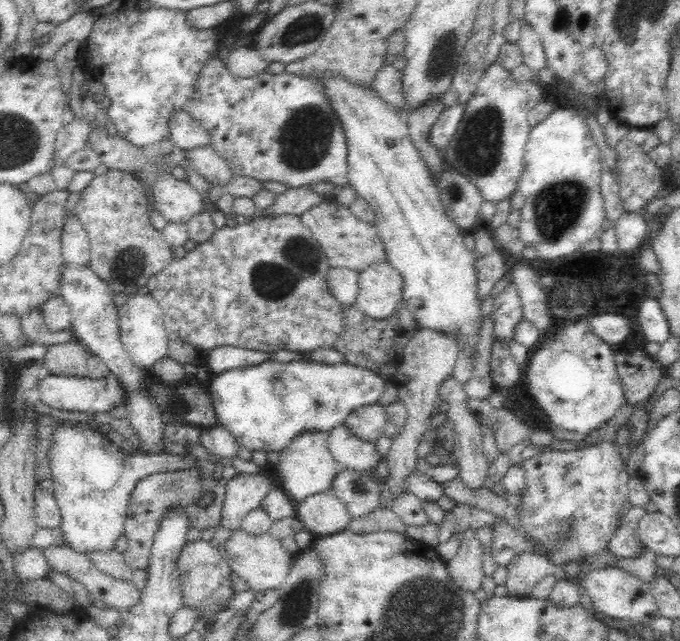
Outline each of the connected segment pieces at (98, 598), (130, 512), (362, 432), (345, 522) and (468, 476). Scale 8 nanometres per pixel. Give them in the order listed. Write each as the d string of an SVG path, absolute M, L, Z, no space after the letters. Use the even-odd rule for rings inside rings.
M53 544L43 548L42 552L46 557L46 562L53 570L81 582L86 590L90 592L95 603L116 609L125 614L140 600L141 591L134 587L132 581L116 580L109 574L104 574L86 554L76 551L66 544L61 546Z
M198 465L186 470L152 473L138 480L131 494L124 522L123 534L128 542L128 547L123 552L126 564L134 571L148 568L154 532L158 531L165 516L175 509L180 509L186 515L190 529L198 528L203 531L218 527L222 519L226 484L227 480L224 477L216 480L212 479L212 475L208 478L202 476ZM206 492L213 494L212 503L205 508L198 507L196 501Z
M375 403L354 410L343 424L354 436L375 443L383 435L386 422L386 408Z
M326 491L296 503L295 517L305 530L322 536L344 531L352 520L343 502Z
M448 376L448 380L440 386L438 390L439 399L442 399L446 420L452 423L451 428L454 431L454 458L459 464L459 476L462 482L471 489L479 489L484 487L486 476L488 476L488 462L483 454L483 441L482 432L475 416L471 414L468 409L466 392L464 391L463 384L457 382L452 376Z

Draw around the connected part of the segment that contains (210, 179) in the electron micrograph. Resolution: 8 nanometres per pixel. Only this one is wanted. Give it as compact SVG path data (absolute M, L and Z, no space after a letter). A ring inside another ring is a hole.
M212 145L184 151L185 161L193 172L200 174L211 186L219 184L225 190L234 176L226 161L212 148Z

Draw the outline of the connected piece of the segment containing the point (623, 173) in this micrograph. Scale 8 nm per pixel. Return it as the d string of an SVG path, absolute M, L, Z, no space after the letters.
M626 136L614 149L617 168L612 175L618 181L622 206L628 212L640 211L663 187L662 170L655 164L652 154Z

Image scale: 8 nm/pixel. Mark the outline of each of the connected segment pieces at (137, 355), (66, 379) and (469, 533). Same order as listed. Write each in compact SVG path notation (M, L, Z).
M135 293L128 295L128 300L126 300L125 304L117 307L117 313L119 318L119 339L122 341L133 363L140 370L148 373L148 370L155 362L167 356L170 337L166 327L163 325L163 310L150 293Z
M112 373L100 379L50 374L39 381L37 390L39 391L40 401L49 407L60 410L82 413L106 413L115 407L125 404L126 390L123 390L122 384Z
M466 530L460 538L461 544L455 556L445 561L449 577L462 589L474 592L482 586L485 574L482 556L485 549L476 537L476 530Z

